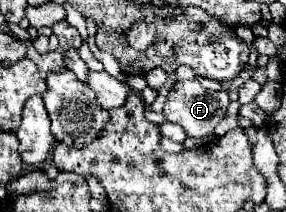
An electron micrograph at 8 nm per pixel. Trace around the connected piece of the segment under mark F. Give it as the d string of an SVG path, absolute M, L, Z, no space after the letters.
M197 80L181 82L167 98L163 114L169 122L183 126L191 138L213 134L215 126L227 116L229 94L225 90L205 90Z

